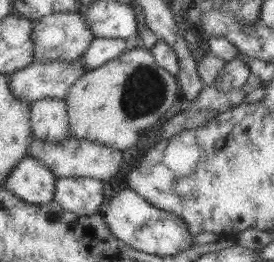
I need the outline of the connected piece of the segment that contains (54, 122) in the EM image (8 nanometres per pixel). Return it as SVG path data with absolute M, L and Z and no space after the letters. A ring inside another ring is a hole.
M45 98L31 103L30 122L34 138L42 142L62 142L72 137L67 121L66 103L59 98Z

